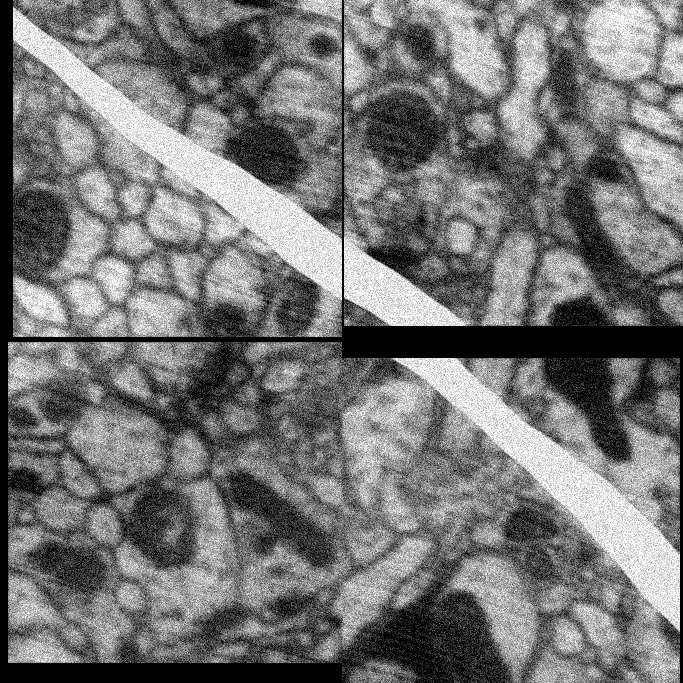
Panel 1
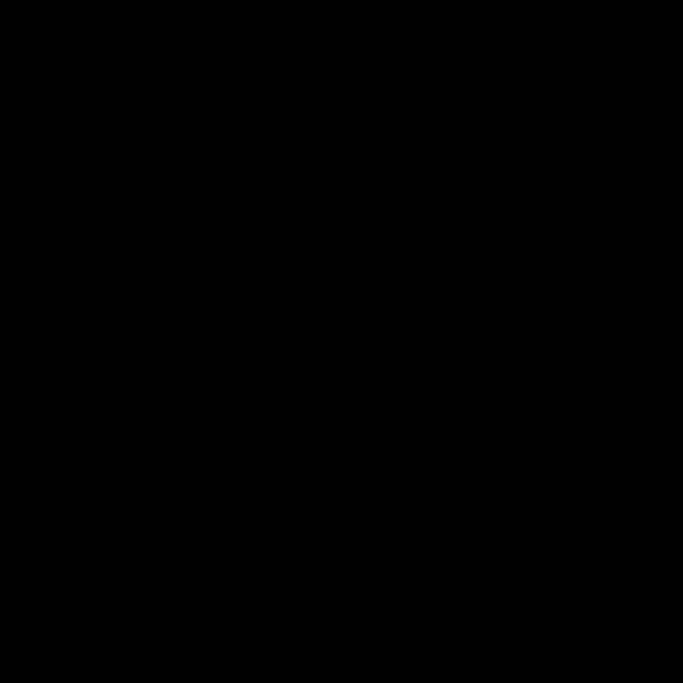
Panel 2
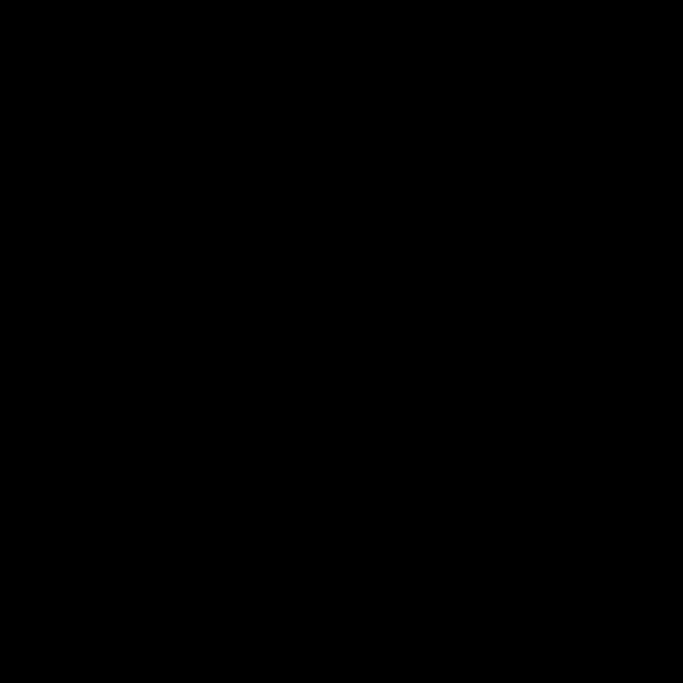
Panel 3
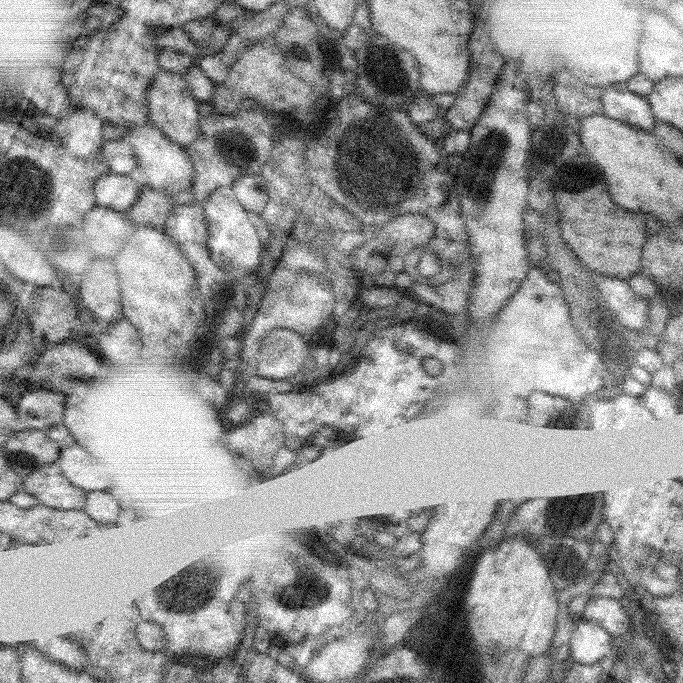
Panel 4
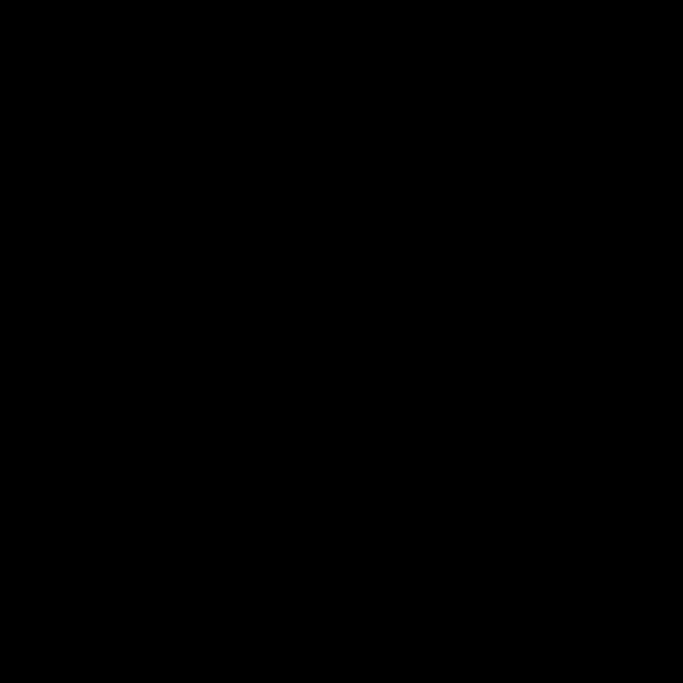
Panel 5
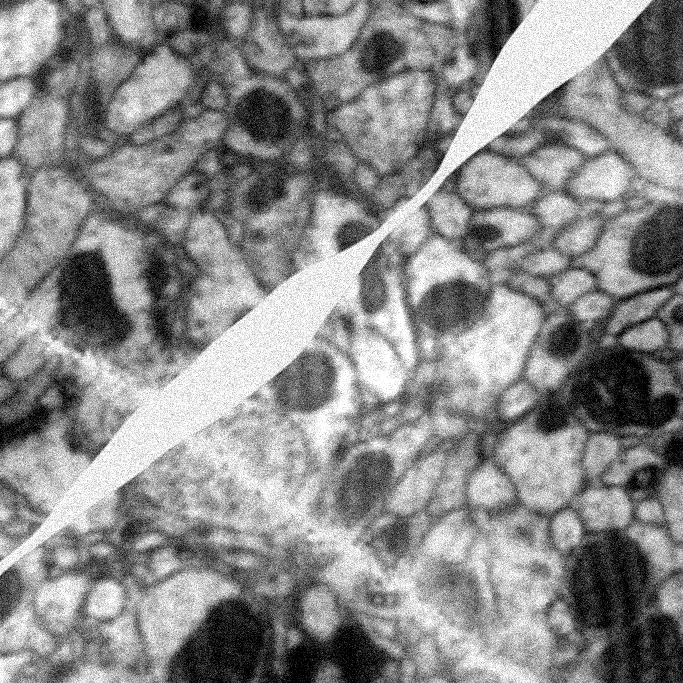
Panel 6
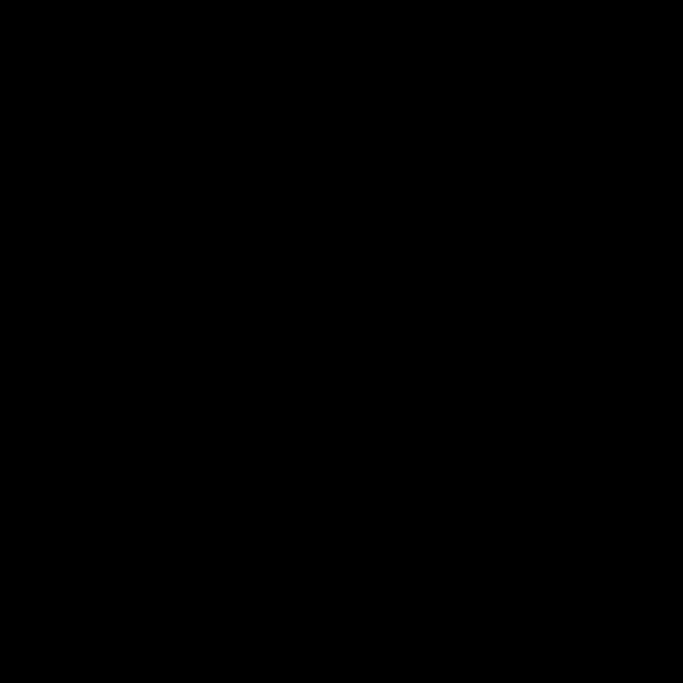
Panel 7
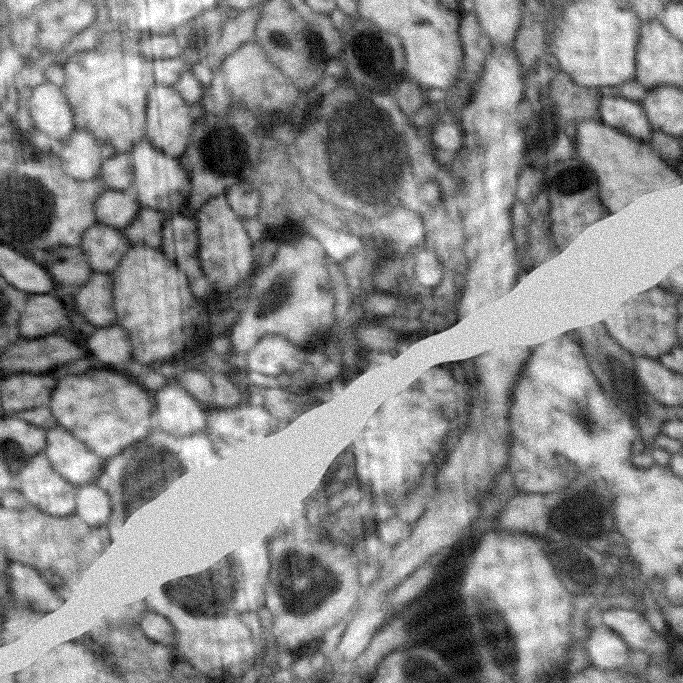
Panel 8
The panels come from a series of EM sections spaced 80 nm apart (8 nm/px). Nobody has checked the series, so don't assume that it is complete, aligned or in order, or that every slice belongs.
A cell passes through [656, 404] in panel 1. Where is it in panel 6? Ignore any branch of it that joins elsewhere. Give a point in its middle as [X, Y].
[29, 359]

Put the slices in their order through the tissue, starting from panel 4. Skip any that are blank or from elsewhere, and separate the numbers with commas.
4, 8, 1, 6

